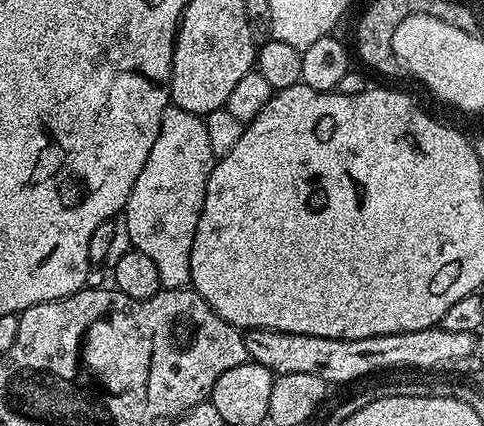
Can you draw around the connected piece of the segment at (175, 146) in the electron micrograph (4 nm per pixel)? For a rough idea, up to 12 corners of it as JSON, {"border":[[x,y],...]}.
{"border":[[175,106],[122,213],[161,289],[192,282],[214,163],[205,117]]}

